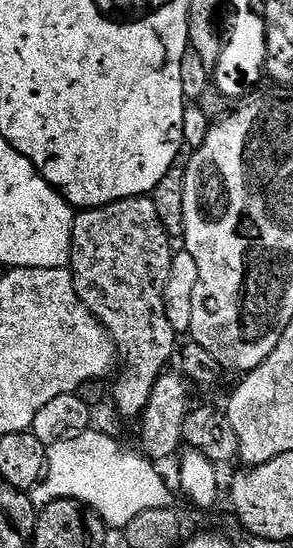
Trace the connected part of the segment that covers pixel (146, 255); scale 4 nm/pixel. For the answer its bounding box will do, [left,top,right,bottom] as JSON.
[69,196,179,418]

